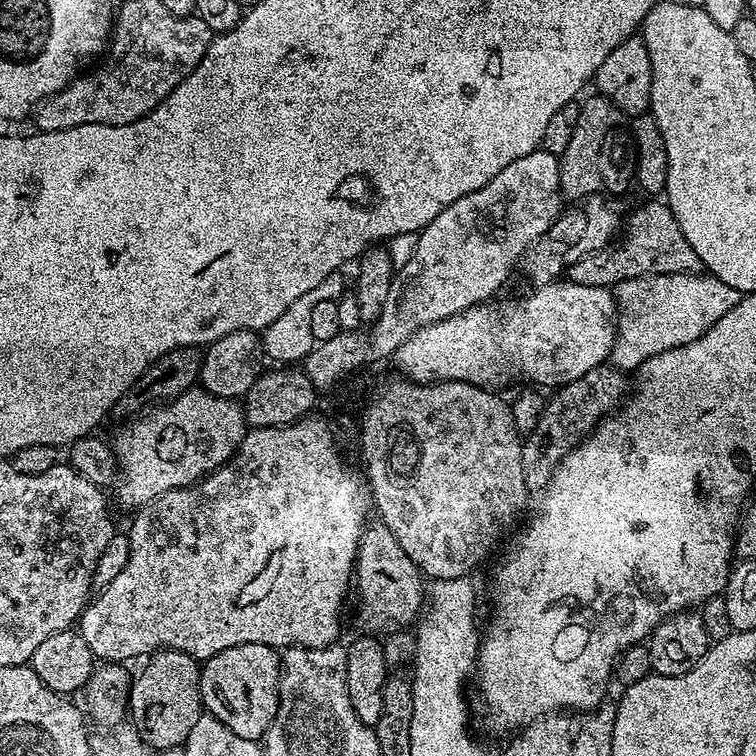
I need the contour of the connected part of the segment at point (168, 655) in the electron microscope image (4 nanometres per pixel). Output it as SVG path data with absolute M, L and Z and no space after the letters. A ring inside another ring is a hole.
M164 649L152 653L140 677L131 681L128 690L130 720L148 744L159 750L179 748L184 745L194 722L202 714L200 703L201 665L190 654Z

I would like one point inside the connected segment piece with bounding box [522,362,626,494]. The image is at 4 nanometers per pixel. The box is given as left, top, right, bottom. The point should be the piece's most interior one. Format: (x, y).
(579, 406)

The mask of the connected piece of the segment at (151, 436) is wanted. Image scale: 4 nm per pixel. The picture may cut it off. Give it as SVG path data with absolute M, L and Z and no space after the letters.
M200 386L189 388L175 400L169 400L163 406L153 407L144 415L129 419L132 420L129 424L122 425L116 442L114 441L119 484L121 482L120 500L124 504L129 504L132 510L139 510L145 504L151 504L153 500L157 500L170 490L189 488L197 480L203 480L216 471L232 459L232 455L244 440L246 431L244 409L235 399L215 396Z

